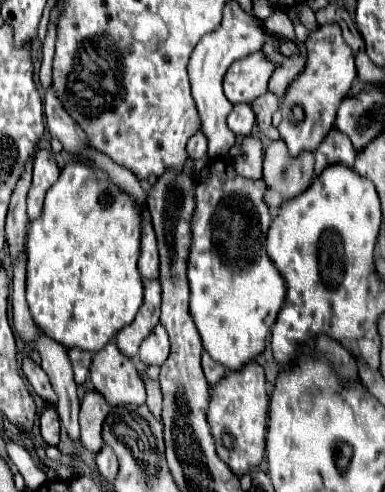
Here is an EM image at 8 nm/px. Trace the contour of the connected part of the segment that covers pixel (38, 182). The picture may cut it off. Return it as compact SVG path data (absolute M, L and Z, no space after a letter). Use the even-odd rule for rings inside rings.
M40 149L34 157L34 169L32 169L32 185L28 191L28 219L34 221L42 215L44 195L46 191L56 183L60 175L60 167L48 149Z

